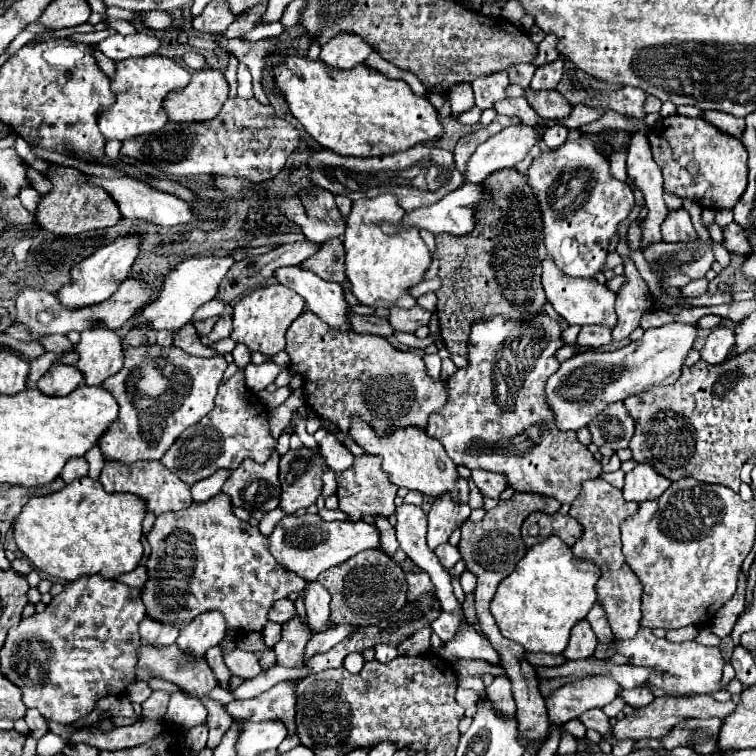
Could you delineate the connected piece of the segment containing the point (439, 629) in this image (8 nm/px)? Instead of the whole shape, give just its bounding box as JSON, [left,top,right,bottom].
[432,613,464,641]

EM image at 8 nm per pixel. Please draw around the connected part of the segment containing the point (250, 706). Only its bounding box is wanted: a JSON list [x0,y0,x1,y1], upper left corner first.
[226,681,296,735]

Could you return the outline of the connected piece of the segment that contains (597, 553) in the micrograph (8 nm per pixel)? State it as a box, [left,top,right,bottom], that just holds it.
[570,479,642,639]

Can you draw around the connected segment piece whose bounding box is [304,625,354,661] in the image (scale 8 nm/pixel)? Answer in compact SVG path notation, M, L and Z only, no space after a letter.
M338 625L338 629L332 629L332 633L314 635L304 649L304 661L314 657L316 653L326 653L328 649L332 649L336 643L340 643L344 637L348 637L352 633L352 629L354 629L354 625Z

